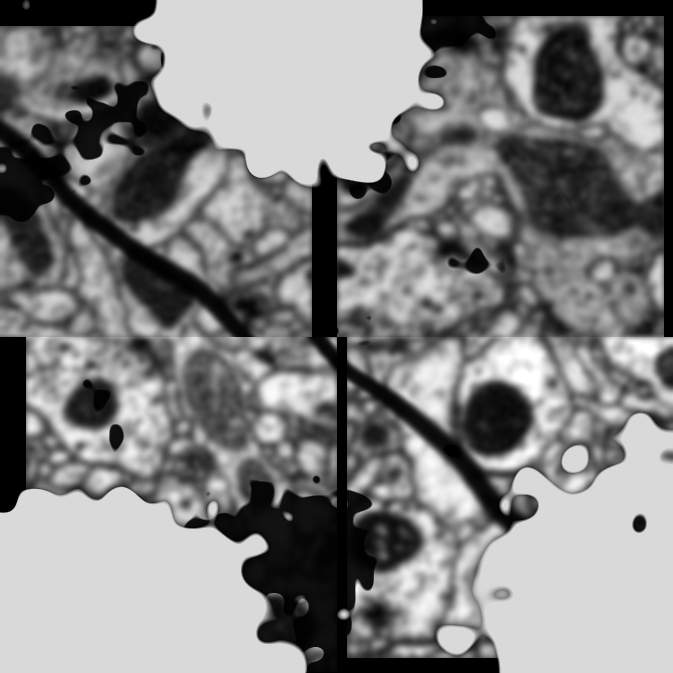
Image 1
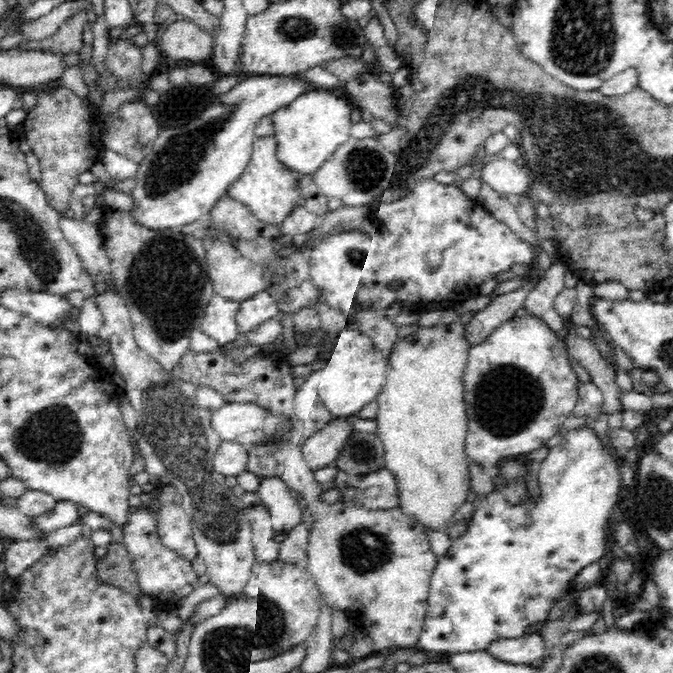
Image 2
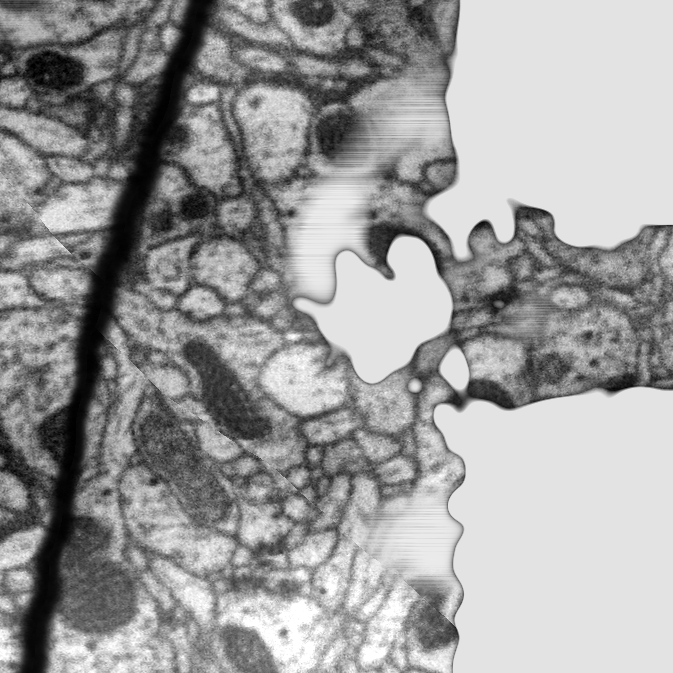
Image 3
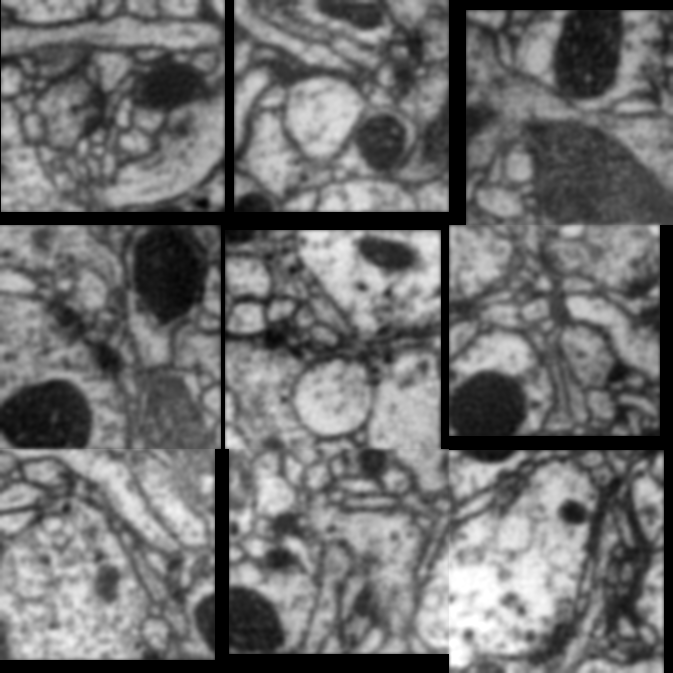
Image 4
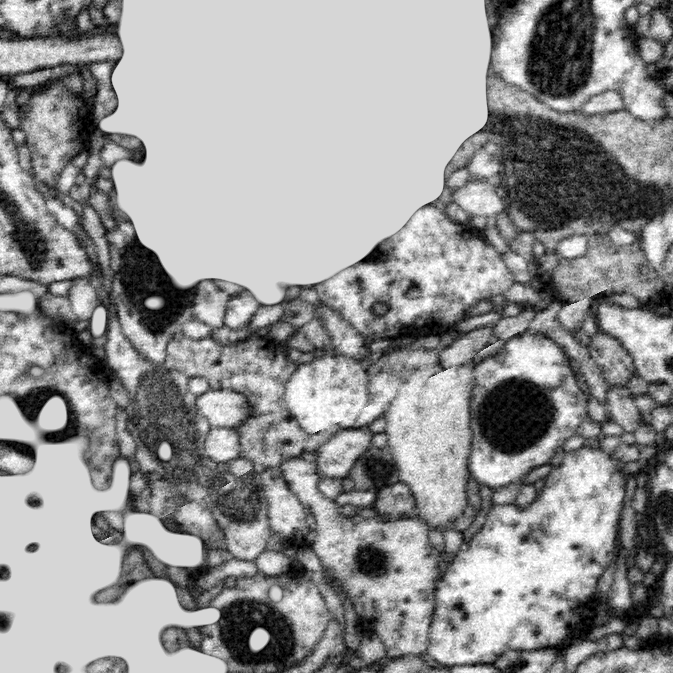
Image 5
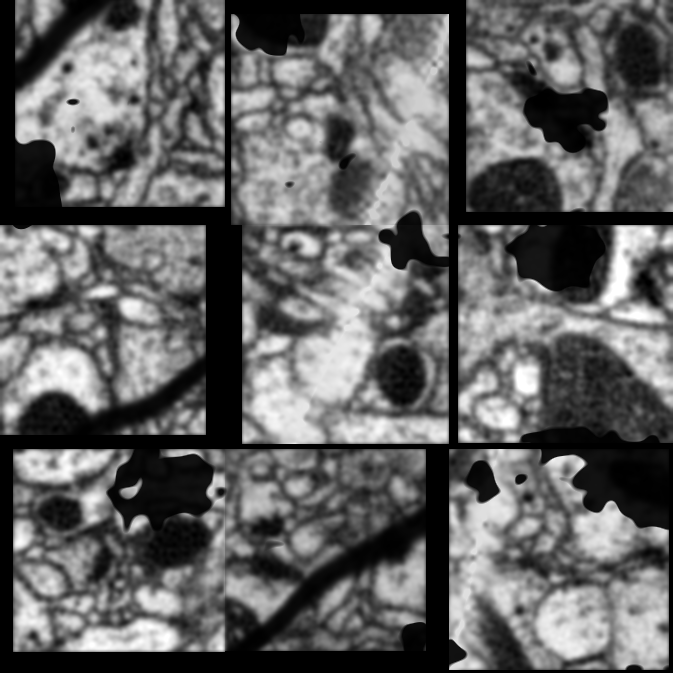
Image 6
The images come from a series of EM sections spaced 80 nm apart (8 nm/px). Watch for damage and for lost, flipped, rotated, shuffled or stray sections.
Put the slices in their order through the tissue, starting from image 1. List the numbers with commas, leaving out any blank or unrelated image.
1, 2, 5, 4, 6, 3

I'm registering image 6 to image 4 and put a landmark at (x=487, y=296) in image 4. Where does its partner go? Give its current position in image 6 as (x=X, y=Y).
(x=44, y=300)

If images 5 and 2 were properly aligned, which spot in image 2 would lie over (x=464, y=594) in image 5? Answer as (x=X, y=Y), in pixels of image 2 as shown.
(x=455, y=582)

